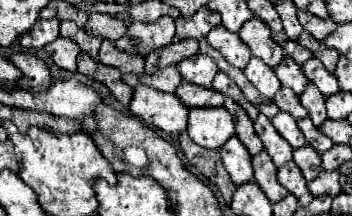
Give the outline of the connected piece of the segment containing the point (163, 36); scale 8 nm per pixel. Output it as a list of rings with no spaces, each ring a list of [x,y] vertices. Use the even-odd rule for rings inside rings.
[[[162,16],[154,22],[132,22],[128,24],[126,34],[116,40],[116,48],[130,52],[130,54],[142,54],[146,56],[154,48],[162,48],[166,44],[174,42],[174,18]]]

